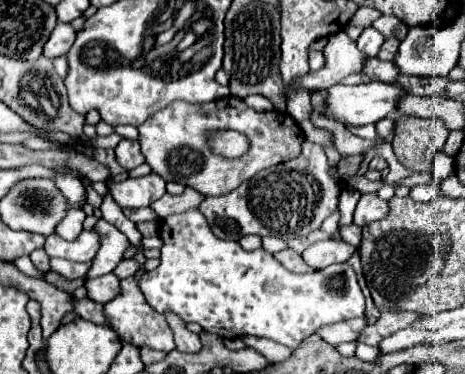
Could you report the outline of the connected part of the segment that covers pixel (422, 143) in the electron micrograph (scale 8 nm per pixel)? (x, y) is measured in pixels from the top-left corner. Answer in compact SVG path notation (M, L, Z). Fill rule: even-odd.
M399 116L395 128L393 152L399 162L411 172L431 172L433 158L437 152L443 152L449 130L439 118L413 118Z

